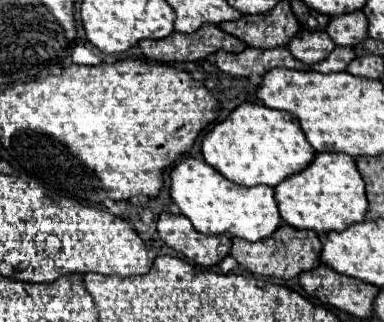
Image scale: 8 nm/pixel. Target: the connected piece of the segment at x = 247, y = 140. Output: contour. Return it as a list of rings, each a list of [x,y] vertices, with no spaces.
[[[241,104],[227,120],[215,124],[201,140],[201,154],[209,166],[241,186],[277,186],[287,176],[303,170],[315,156],[293,114],[261,104]]]

